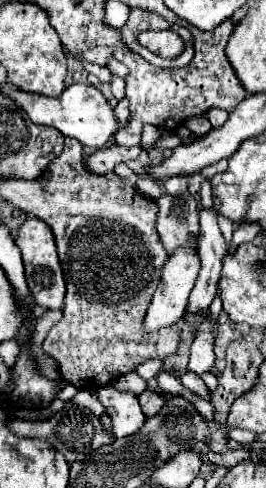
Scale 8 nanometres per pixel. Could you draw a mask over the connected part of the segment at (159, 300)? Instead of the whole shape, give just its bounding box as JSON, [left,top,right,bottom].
[145,249,199,333]

